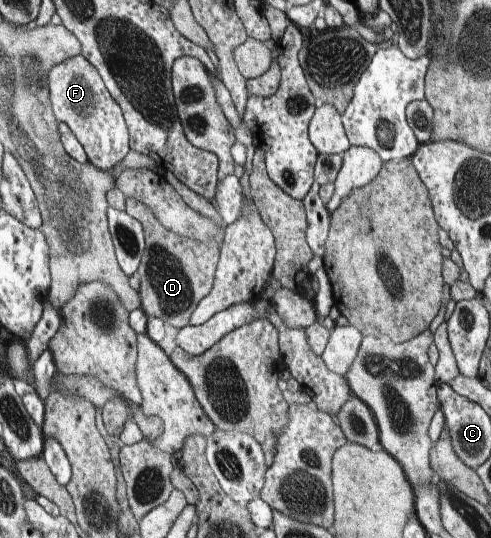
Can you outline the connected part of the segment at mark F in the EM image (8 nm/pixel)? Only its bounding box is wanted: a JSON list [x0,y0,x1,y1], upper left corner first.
[48,53,131,171]

